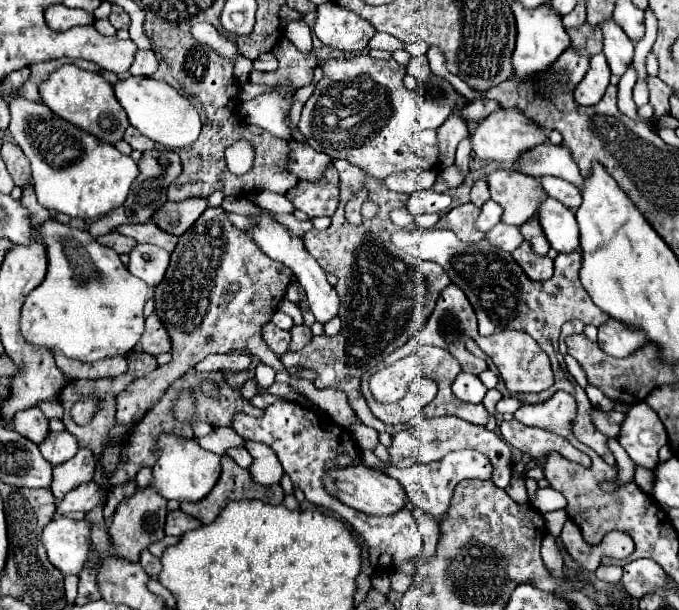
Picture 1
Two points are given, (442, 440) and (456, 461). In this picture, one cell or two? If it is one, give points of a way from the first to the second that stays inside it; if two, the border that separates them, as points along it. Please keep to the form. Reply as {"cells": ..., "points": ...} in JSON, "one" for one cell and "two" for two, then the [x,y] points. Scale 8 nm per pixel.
{"cells":"two","points":[[424,463],[441,460],[450,452],[465,449],[476,450],[476,452],[480,452],[483,455]]}

